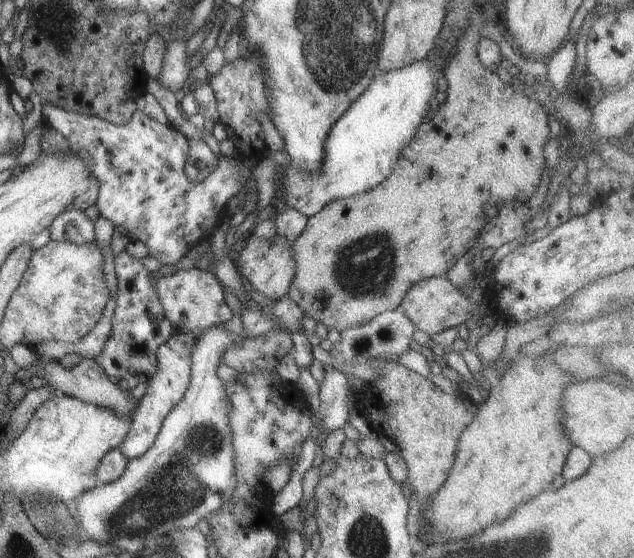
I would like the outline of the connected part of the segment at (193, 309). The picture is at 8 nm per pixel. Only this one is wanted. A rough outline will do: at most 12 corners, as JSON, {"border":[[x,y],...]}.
{"border":[[193,268],[150,274],[166,318],[199,338],[232,318],[223,284]]}

